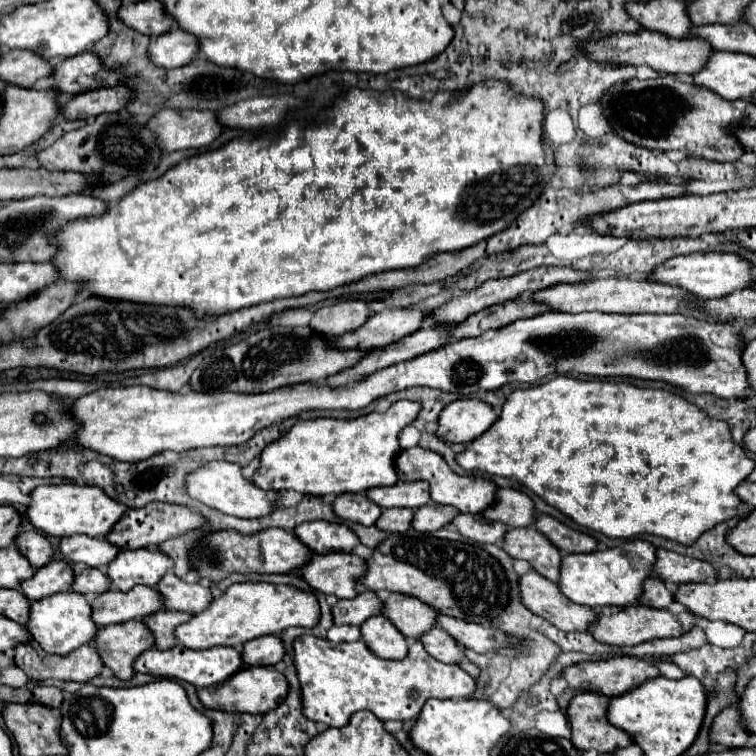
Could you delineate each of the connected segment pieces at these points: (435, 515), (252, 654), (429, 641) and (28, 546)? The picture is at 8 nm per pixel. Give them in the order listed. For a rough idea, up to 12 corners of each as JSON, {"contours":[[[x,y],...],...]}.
{"contours":[[[427,504],[415,510],[413,528],[435,532],[457,514],[453,506]],[[281,636],[243,646],[249,666],[271,666],[285,656]],[[443,628],[423,634],[425,650],[447,664],[465,660],[463,648]],[[37,530],[17,536],[19,552],[35,570],[53,558],[53,546]]]}

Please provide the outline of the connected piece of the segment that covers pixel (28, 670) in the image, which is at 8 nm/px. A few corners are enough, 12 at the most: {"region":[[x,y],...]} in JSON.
{"region":[[31,640],[15,648],[29,680],[89,682],[103,670],[95,644],[65,656]]}

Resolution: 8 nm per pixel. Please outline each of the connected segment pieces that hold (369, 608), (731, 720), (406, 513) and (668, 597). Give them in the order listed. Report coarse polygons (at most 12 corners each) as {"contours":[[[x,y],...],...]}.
{"contours":[[[371,590],[333,606],[335,624],[363,624],[381,614],[383,602]],[[737,708],[713,720],[713,744],[741,748],[751,734]],[[387,508],[379,522],[385,532],[407,532],[411,508]],[[655,574],[643,588],[643,606],[669,608],[673,590]]]}

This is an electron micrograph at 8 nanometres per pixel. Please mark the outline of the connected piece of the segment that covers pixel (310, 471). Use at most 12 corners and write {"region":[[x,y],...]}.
{"region":[[419,402],[299,420],[253,482],[313,496],[393,486]]}

